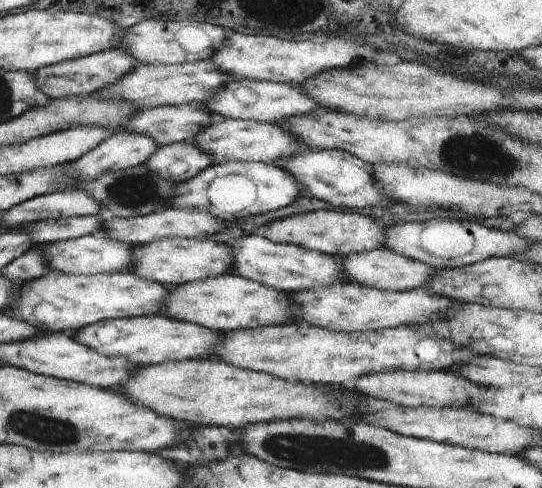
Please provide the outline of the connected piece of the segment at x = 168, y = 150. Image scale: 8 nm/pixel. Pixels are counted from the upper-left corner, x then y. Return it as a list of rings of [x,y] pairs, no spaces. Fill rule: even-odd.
[[[193,141],[159,146],[143,163],[147,173],[162,177],[174,184],[192,179],[213,163],[210,155],[196,147]]]

